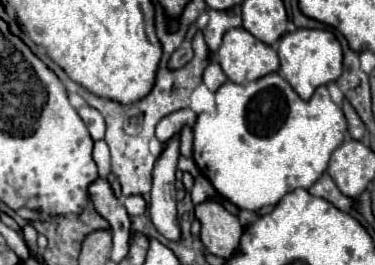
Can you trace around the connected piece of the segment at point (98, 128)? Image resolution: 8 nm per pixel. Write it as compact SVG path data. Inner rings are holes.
M84 104L82 108L78 108L78 114L80 114L80 118L86 122L92 140L102 140L102 138L104 138L104 128L106 128L104 116L102 116L96 108L92 108L92 106L88 106L88 104Z

